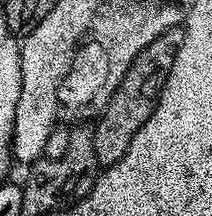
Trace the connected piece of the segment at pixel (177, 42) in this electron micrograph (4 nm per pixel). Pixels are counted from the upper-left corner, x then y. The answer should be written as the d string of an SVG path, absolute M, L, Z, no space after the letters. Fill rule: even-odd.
M183 26L166 29L166 33L162 33L162 37L154 37L154 41L150 41L150 45L146 45L146 49L134 57L130 69L126 69L126 77L122 77L114 97L110 97L108 107L100 112L92 133L94 153L101 168L117 163L126 149L130 149L134 133L138 133L138 129L150 121L150 113L154 113L162 85L166 85L166 77L170 77L170 68L174 66L174 57L178 57L178 49L182 49L183 40Z

